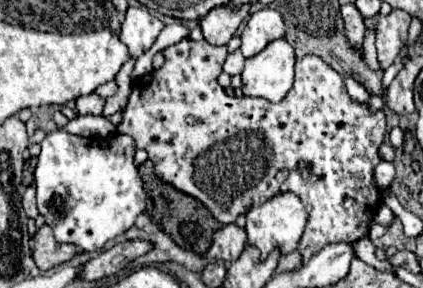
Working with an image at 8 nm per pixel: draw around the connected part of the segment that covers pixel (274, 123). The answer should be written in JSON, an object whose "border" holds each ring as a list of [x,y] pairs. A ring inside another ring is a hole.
{"border":[[[184,39],[168,49],[162,51],[166,61],[160,69],[154,69],[152,73],[140,77],[134,81],[132,85],[132,93],[130,93],[130,99],[128,99],[128,105],[124,107],[122,111],[122,123],[118,125],[118,133],[126,133],[126,135],[132,135],[136,139],[136,147],[138,149],[144,149],[148,153],[148,159],[154,163],[154,169],[156,169],[156,175],[166,181],[166,183],[172,183],[178,191],[184,191],[186,195],[192,195],[196,199],[200,199],[208,211],[222,223],[234,223],[238,215],[242,213],[248,213],[250,207],[256,207],[256,205],[262,205],[266,199],[270,199],[272,195],[276,193],[282,193],[282,191],[292,191],[294,195],[300,197],[300,201],[304,203],[306,211],[308,211],[308,223],[306,223],[306,233],[302,235],[300,239],[300,253],[302,253],[302,259],[308,261],[314,253],[318,253],[322,247],[326,247],[328,243],[338,243],[338,241],[344,241],[344,243],[354,243],[358,239],[362,239],[364,235],[368,235],[368,225],[370,221],[374,219],[374,213],[378,209],[378,203],[380,203],[380,193],[378,189],[372,185],[372,169],[380,163],[380,157],[378,157],[378,147],[382,145],[382,139],[384,139],[384,131],[386,131],[386,119],[384,119],[384,111],[378,111],[378,113],[372,113],[368,111],[366,103],[354,103],[348,93],[346,93],[346,85],[344,85],[344,79],[330,67],[326,65],[322,59],[314,57],[314,55],[306,55],[304,59],[298,59],[296,61],[296,79],[294,79],[294,87],[288,91],[288,95],[280,101],[280,103],[270,103],[266,99],[258,99],[258,97],[230,97],[226,95],[226,91],[218,85],[218,75],[220,75],[220,69],[222,69],[222,63],[228,55],[226,47],[214,47],[210,45],[208,41],[192,41],[192,39]],[[246,135],[246,139],[240,141],[238,145],[238,151],[236,151],[236,145],[234,149],[226,151],[226,153],[212,153],[212,147],[216,149],[216,145],[222,145],[224,141],[232,139],[232,137],[242,137]],[[230,153],[230,157],[236,153],[236,165],[230,169],[230,175],[224,173],[222,177],[222,171],[218,171],[218,165],[224,163],[226,155]]]}

